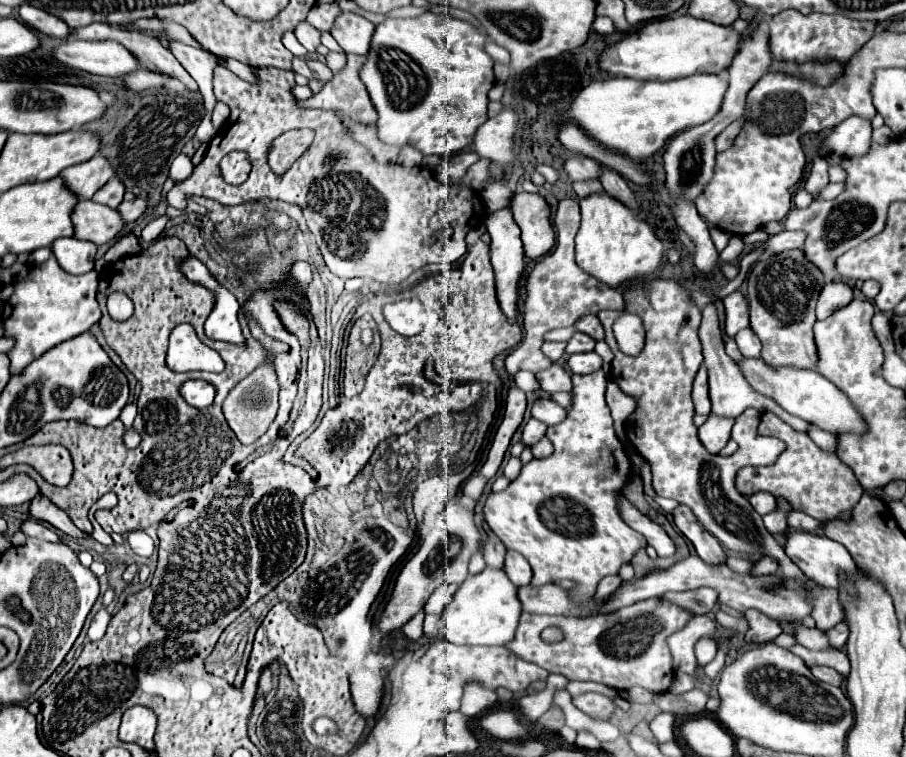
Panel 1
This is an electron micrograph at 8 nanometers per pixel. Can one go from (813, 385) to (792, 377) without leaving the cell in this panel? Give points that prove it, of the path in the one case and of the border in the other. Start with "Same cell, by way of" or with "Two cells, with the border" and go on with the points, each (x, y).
Same cell, by way of (803, 379)

